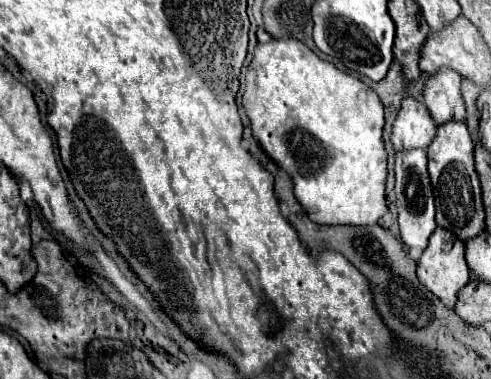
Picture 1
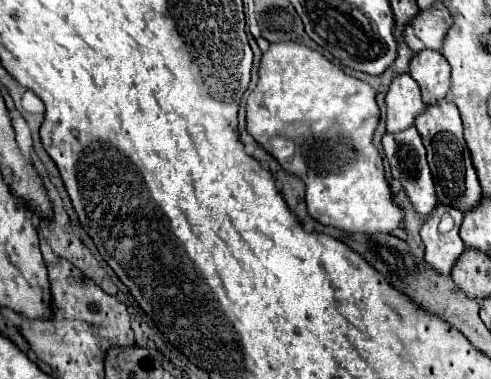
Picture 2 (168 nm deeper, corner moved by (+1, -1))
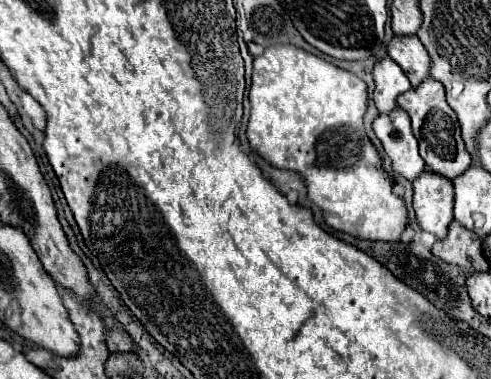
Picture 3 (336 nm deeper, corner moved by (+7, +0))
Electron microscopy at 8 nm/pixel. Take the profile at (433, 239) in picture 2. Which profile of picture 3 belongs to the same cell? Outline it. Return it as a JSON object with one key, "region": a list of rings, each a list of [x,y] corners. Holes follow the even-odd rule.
{"region":[[[425,171],[415,183],[413,183],[413,209],[417,215],[417,223],[423,231],[433,233],[437,241],[447,237],[449,223],[453,221],[453,185],[445,177],[439,177],[431,171]]]}

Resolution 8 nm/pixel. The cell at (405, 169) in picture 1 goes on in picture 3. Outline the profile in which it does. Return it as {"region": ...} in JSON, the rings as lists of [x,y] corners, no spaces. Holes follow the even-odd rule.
{"region":[[[399,107],[387,115],[379,115],[373,121],[373,131],[389,155],[393,171],[413,183],[425,171],[425,163],[417,151],[409,115]]]}

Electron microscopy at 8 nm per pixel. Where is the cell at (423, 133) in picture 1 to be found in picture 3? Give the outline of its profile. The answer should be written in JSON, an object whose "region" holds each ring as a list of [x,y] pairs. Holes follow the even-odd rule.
{"region":[[[389,57],[375,63],[373,67],[373,79],[375,79],[375,93],[373,101],[379,109],[379,113],[389,113],[397,109],[397,97],[405,91],[409,91],[409,79],[401,71],[401,67],[391,61]]]}

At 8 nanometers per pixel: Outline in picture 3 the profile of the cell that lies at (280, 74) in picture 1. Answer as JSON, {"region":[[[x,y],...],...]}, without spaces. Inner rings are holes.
{"region":[[[273,45],[267,47],[263,55],[255,57],[251,83],[251,117],[247,125],[251,149],[277,169],[301,173],[307,183],[307,197],[323,211],[329,227],[359,239],[399,241],[399,235],[407,225],[407,209],[403,199],[393,195],[381,159],[363,127],[363,115],[367,111],[367,85],[357,75],[343,71],[295,45]]]}

